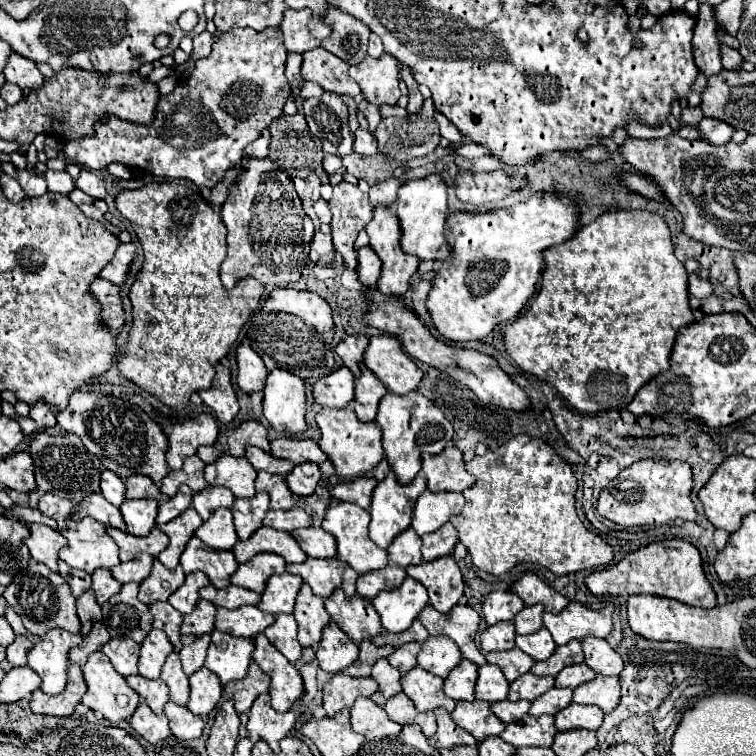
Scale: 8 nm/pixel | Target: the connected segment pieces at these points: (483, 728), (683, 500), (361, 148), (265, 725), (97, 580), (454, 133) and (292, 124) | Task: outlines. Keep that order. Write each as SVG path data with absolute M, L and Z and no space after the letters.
M459 701L455 711L451 713L453 721L471 733L479 743L487 737L497 737L505 731L505 725L495 719L493 711L489 709L489 703L485 701Z
M643 459L623 469L609 485L601 491L597 511L601 517L623 525L623 527L643 527L643 525L665 525L675 519L693 521L697 517L695 505L691 501L691 467L685 461L651 461Z
M369 129L355 131L355 151L359 155L375 155L377 153L377 139Z
M267 693L259 695L249 709L247 731L255 739L263 739L273 751L279 751L279 741L293 729L301 715L301 699L287 713L275 713Z
M99 569L93 573L93 591L95 591L99 605L103 605L109 597L119 593L119 589L121 589L121 585L113 579L109 569Z
M439 111L435 113L435 121L437 121L439 127L441 127L441 137L445 137L447 141L451 141L451 143L459 143L459 141L463 139L463 135L459 135L459 129L457 129L447 117L443 117Z
M301 113L281 115L275 119L275 123L269 125L269 131L269 159L273 163L281 163L281 171L287 171L291 179L305 177L307 173L321 167L325 153L319 147L319 139L311 135Z

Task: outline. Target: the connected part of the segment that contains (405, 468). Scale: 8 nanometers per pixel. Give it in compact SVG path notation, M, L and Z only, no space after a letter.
M411 391L409 395L391 395L387 393L379 403L377 413L377 425L383 433L383 449L385 457L397 475L397 481L407 485L415 479L415 475L421 471L421 453L439 453L445 449L445 445L453 437L453 427L445 419L439 407L435 407L427 397L423 397L419 391Z

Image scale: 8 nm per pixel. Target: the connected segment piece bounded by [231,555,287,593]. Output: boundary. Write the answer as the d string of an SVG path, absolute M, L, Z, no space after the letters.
M255 555L255 559L251 559L249 563L239 565L235 575L231 577L231 583L261 593L271 575L285 573L285 565L287 563L283 563L279 555Z

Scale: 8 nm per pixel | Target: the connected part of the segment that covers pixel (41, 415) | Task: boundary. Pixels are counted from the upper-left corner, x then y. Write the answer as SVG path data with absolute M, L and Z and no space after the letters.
M35 405L35 407L31 407L29 417L37 423L39 429L45 429L45 427L55 425L55 415L53 415L45 405Z

